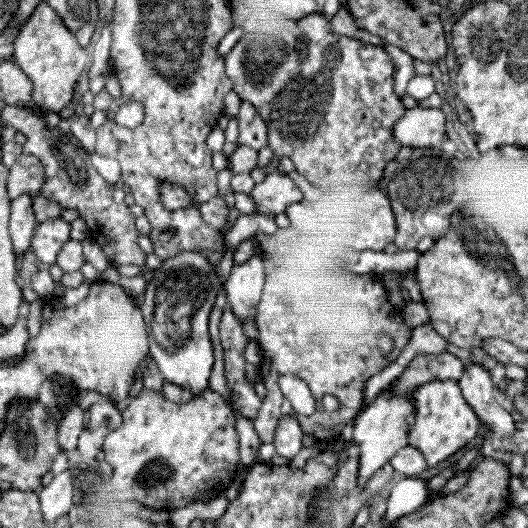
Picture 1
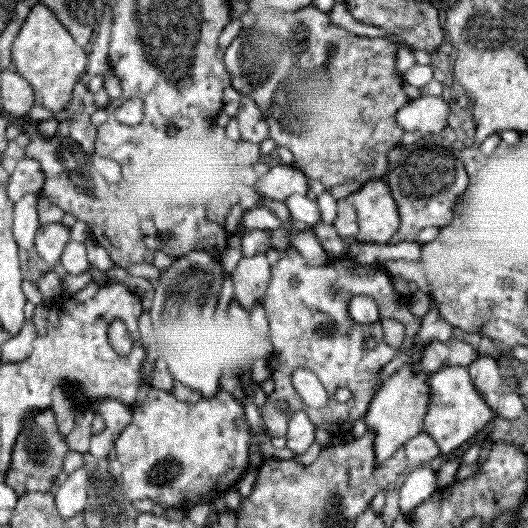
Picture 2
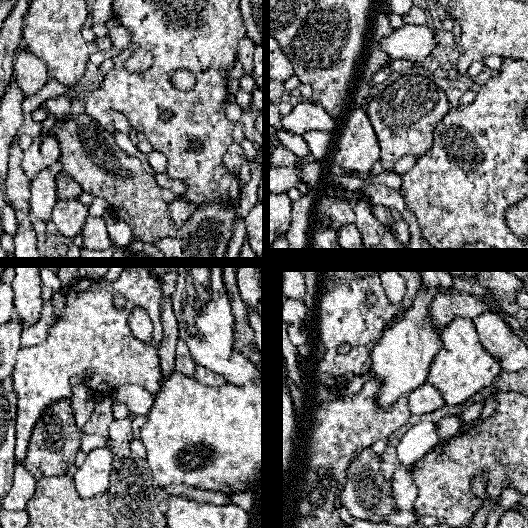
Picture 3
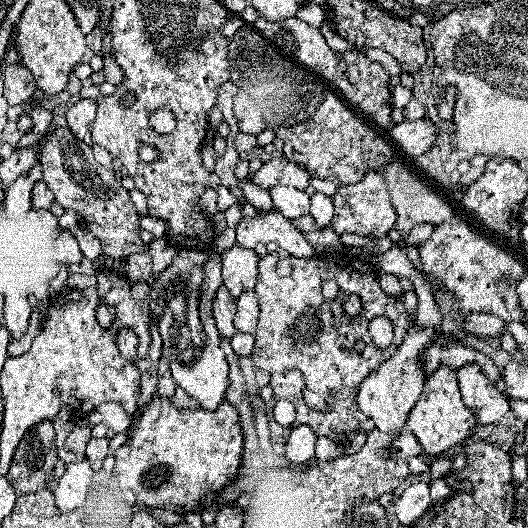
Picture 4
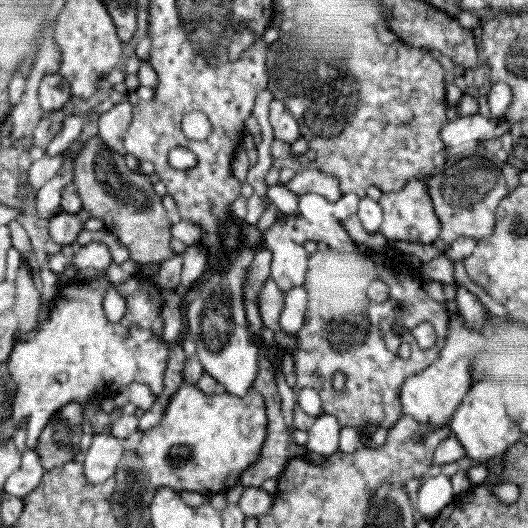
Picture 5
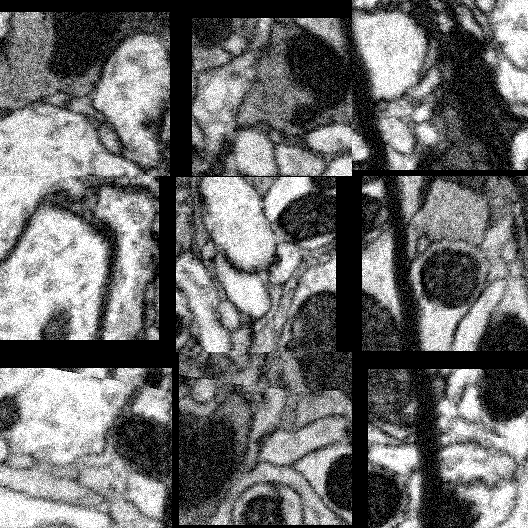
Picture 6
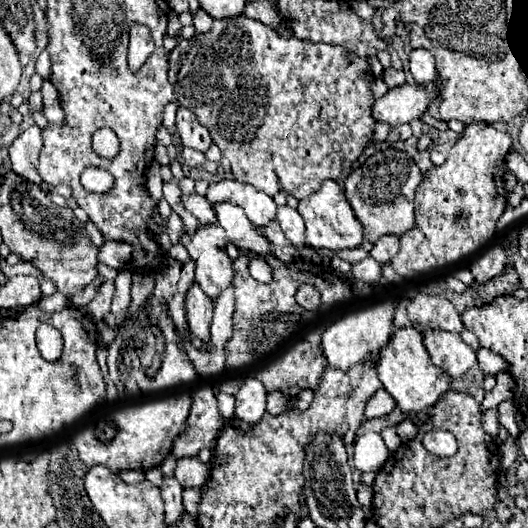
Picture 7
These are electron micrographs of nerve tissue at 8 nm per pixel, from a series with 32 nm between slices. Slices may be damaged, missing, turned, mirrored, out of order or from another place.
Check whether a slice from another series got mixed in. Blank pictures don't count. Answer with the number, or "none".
6

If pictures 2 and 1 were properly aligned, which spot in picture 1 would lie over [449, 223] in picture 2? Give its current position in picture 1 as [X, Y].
[445, 236]

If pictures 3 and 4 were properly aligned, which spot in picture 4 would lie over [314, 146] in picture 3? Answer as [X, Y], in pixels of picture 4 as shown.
[284, 203]

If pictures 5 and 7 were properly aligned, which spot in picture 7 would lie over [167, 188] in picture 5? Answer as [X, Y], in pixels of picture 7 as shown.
[86, 212]

